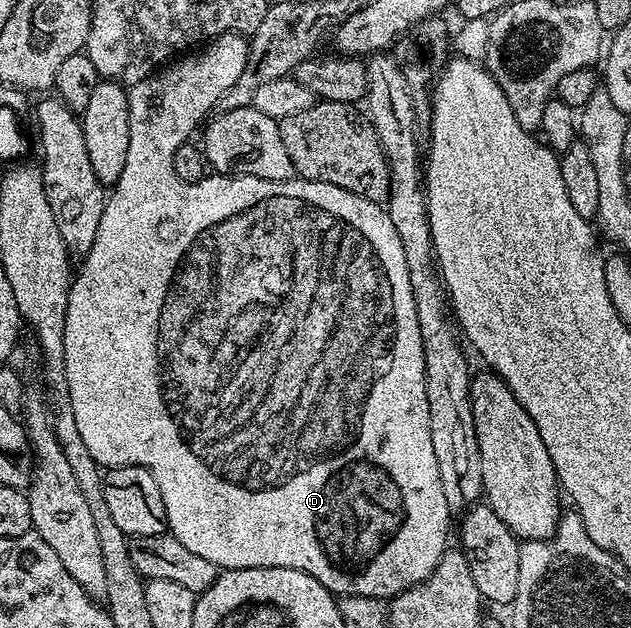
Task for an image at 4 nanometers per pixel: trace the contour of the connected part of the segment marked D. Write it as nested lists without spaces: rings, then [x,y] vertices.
[[[227,32],[225,36],[215,36],[198,51],[183,55],[169,66],[163,66],[151,72],[140,82],[129,85],[126,93],[130,109],[128,110],[128,158],[124,158],[124,174],[120,174],[120,178],[112,186],[112,191],[104,206],[104,214],[100,218],[100,230],[96,230],[96,242],[92,242],[92,250],[88,250],[81,261],[82,269],[79,272],[77,269],[76,275],[71,279],[68,294],[68,318],[64,322],[64,362],[76,427],[80,430],[80,438],[84,438],[84,446],[88,446],[88,454],[92,454],[92,458],[99,466],[112,469],[123,468],[126,464],[139,464],[141,468],[148,469],[152,478],[156,478],[156,486],[160,486],[160,494],[164,498],[169,535],[184,542],[184,546],[188,546],[192,554],[200,554],[200,558],[208,558],[208,562],[212,562],[220,570],[295,568],[312,574],[312,578],[316,578],[316,582],[320,582],[328,591],[333,592],[335,597],[371,596],[385,601],[387,598],[407,592],[409,588],[417,588],[434,573],[440,558],[448,551],[446,539],[450,536],[450,519],[452,519],[450,507],[444,499],[444,486],[440,486],[440,470],[436,466],[436,450],[432,446],[432,426],[428,414],[428,394],[424,374],[424,346],[418,325],[414,287],[410,284],[408,266],[404,262],[404,246],[400,246],[396,226],[392,226],[392,218],[386,213],[383,205],[373,204],[371,200],[352,194],[340,186],[301,178],[261,180],[245,174],[210,174],[195,184],[185,184],[181,181],[173,170],[173,155],[176,154],[181,144],[193,137],[194,124],[200,123],[201,125],[215,111],[217,100],[229,90],[235,77],[243,73],[249,56],[247,37],[239,36],[236,32]]]

